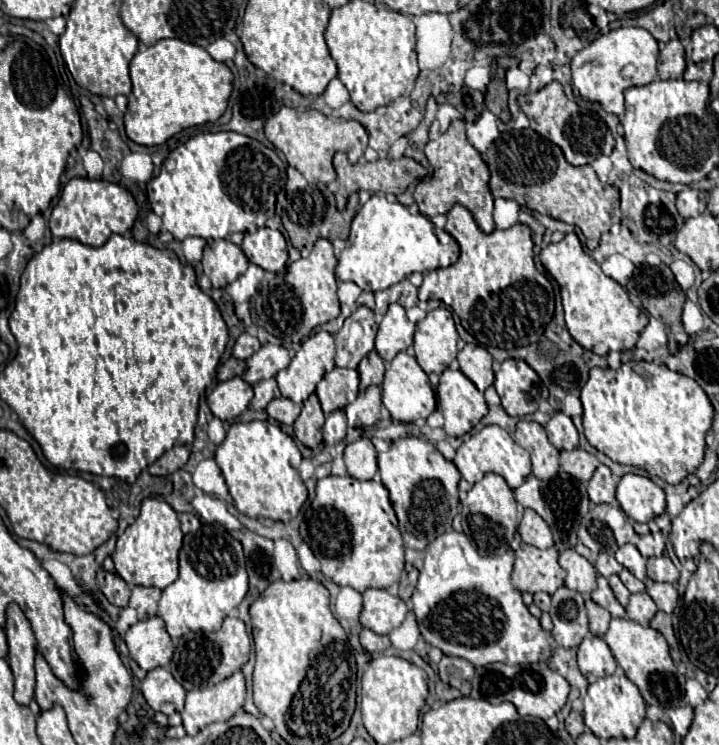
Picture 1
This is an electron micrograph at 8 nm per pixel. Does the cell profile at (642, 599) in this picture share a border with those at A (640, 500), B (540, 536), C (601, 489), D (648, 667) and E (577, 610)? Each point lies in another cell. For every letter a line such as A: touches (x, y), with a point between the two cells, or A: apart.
A: apart
B: apart
C: apart
D: touches (636, 621)
E: apart

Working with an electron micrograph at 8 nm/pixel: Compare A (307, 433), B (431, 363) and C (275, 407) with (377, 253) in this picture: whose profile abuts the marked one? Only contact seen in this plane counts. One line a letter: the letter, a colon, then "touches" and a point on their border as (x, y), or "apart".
A: apart
B: apart
C: apart

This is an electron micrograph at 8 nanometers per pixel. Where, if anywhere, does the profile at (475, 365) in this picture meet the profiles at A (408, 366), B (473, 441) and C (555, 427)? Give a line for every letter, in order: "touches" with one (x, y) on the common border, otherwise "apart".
A: apart
B: apart
C: apart

